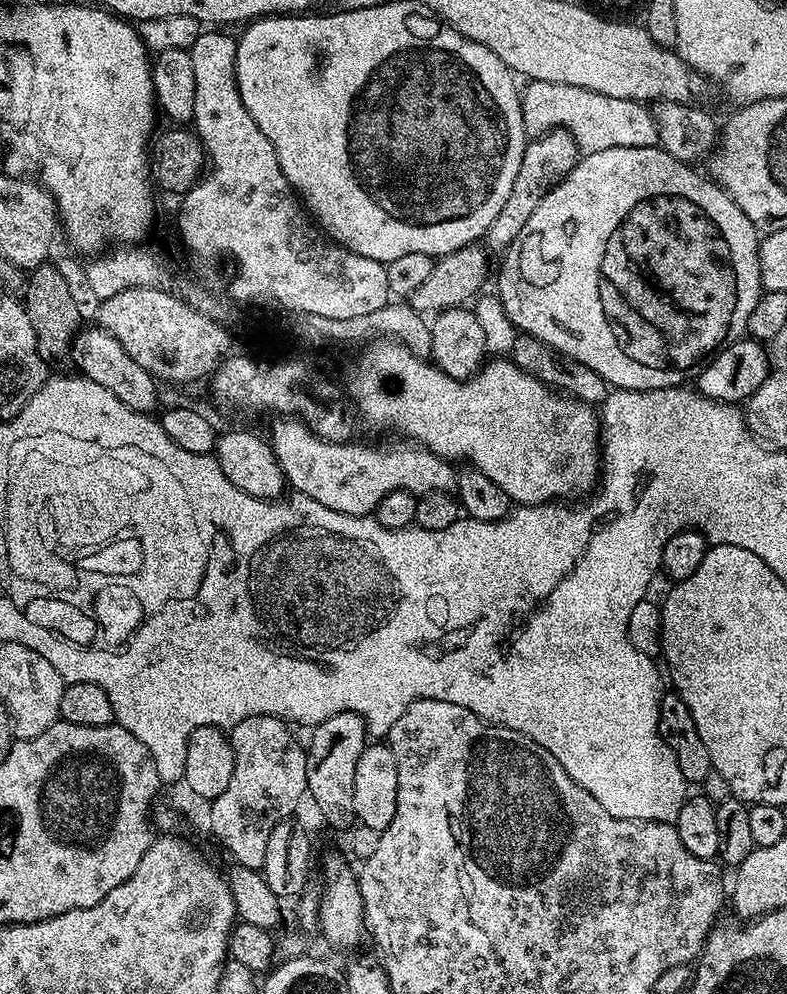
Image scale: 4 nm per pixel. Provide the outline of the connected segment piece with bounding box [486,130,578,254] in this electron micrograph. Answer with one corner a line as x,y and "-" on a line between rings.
553,130
529,139
524,146
522,154
522,166
518,166
518,178
514,178
514,186
510,189
510,198
506,198
502,210
498,210
498,218
490,222
486,244
493,253
503,253
508,245
516,239
518,234
522,234
522,226
526,226
530,214
546,198
546,194
554,186
558,186
570,174
570,170
576,165
578,159
578,149
574,138
563,130

